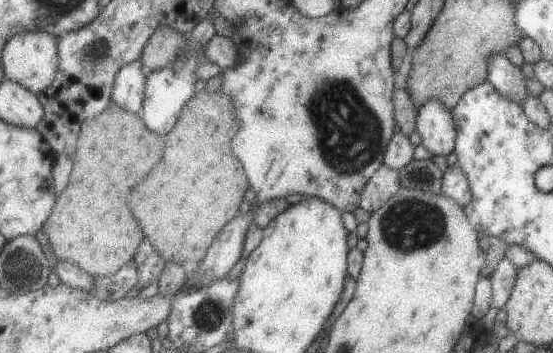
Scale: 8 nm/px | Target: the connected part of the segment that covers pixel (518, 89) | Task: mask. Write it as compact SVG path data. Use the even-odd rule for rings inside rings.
M494 52L486 62L488 81L498 93L521 104L529 95L526 78L501 52Z

